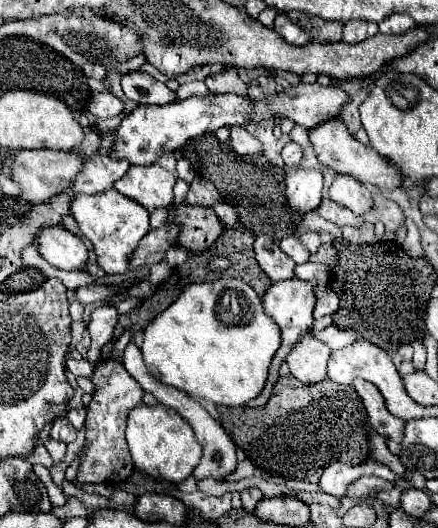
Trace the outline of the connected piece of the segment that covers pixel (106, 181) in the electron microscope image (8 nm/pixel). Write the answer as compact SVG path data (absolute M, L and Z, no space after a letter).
M111 131L103 133L99 151L91 159L85 161L83 171L77 175L75 183L71 185L73 197L77 197L79 193L101 193L101 191L107 191L129 169L127 161L113 161L113 159L107 157L107 149L111 147L111 139L113 139Z

